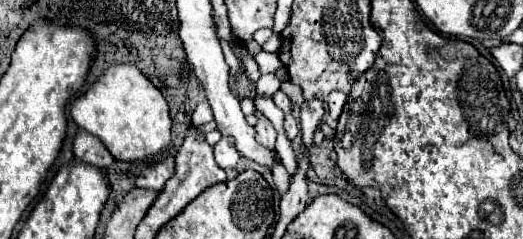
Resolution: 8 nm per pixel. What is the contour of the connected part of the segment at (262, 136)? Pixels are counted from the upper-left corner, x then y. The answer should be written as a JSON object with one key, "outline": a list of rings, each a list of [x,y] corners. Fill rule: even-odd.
{"outline":[[[256,113],[260,123],[254,127],[256,129],[256,139],[260,145],[264,145],[266,149],[272,149],[274,151],[274,143],[276,143],[276,131],[272,127],[272,123],[262,115],[262,113]]]}

